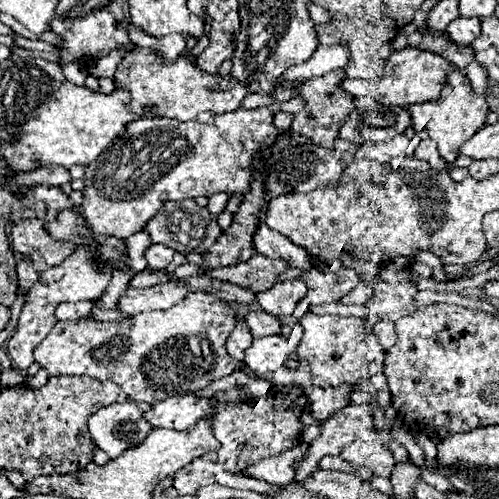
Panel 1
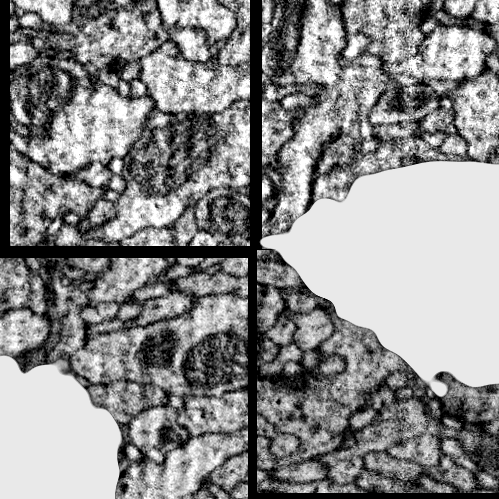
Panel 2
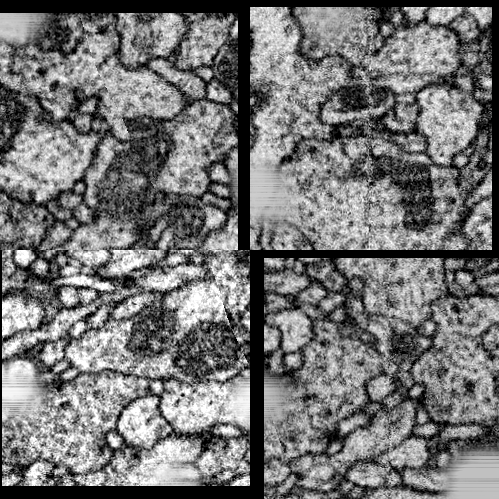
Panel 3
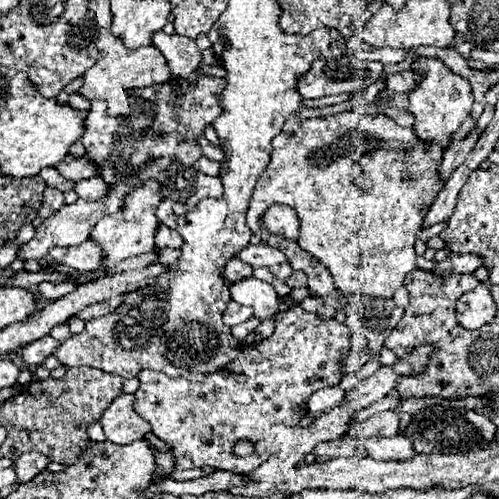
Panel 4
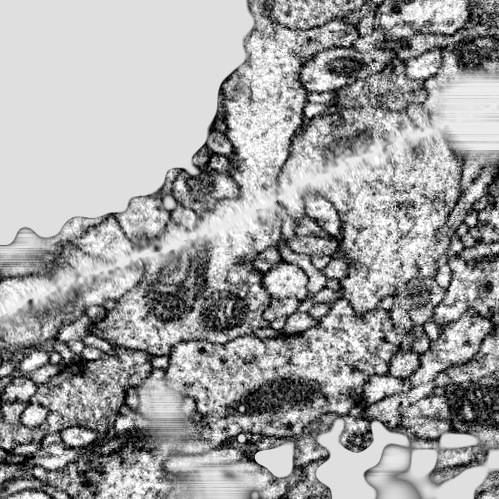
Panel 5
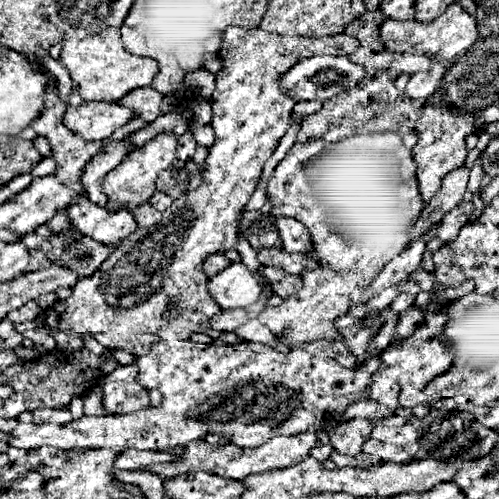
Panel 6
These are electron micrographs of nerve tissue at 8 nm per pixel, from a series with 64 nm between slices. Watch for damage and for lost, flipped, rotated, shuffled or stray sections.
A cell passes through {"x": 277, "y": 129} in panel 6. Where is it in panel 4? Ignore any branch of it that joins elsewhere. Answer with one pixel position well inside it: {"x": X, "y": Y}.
{"x": 183, "y": 322}

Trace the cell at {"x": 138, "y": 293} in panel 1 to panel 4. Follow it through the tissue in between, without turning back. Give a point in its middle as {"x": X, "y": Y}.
{"x": 104, "y": 307}

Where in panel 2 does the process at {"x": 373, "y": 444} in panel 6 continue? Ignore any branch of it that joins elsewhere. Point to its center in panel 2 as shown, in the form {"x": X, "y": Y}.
{"x": 461, "y": 479}

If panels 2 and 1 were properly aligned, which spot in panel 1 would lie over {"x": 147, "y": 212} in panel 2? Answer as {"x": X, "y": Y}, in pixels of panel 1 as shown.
{"x": 106, "y": 218}

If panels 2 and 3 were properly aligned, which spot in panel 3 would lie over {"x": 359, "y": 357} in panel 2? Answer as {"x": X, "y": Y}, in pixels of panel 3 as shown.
{"x": 344, "y": 362}

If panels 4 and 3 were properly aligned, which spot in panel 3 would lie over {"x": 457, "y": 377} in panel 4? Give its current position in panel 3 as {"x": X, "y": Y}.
{"x": 487, "y": 406}

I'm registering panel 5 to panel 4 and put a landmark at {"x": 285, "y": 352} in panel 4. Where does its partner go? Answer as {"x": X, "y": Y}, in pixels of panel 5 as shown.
{"x": 330, "y": 340}

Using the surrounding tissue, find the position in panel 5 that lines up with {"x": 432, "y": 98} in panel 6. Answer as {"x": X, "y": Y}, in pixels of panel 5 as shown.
{"x": 438, "y": 76}

